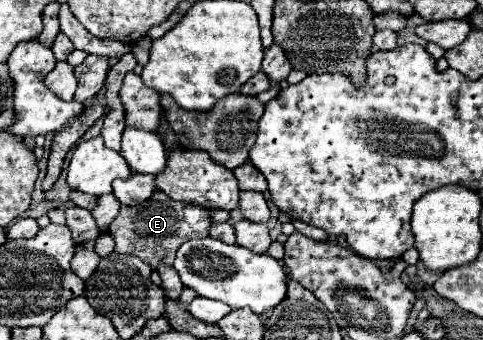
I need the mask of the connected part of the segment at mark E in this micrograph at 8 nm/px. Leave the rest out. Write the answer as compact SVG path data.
M156 190L152 198L138 206L122 206L120 214L114 218L114 222L108 228L108 234L114 238L116 248L114 252L118 254L132 254L138 256L140 260L146 260L152 270L156 270L162 262L172 266L176 250L196 238L206 238L208 230L212 224L212 216L208 208L202 206L190 206L172 200L164 192Z

